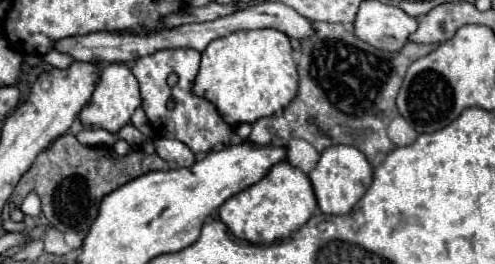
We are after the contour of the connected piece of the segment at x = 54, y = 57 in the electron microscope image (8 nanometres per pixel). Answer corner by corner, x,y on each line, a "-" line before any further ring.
50,51
50,53
42,55
40,59
42,59
42,63
52,65
52,67
60,67
60,69
68,67
68,65
74,61
70,55
64,55
64,53
58,53
58,51

